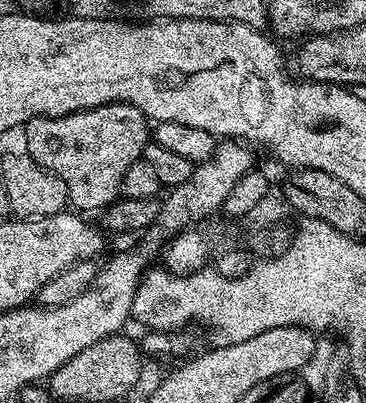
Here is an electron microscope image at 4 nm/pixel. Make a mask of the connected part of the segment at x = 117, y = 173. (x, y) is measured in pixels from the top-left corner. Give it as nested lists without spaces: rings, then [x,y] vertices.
[[[111,102],[60,118],[32,118],[24,123],[22,133],[27,154],[66,184],[69,203],[80,212],[100,212],[121,197],[126,172],[141,161],[144,147],[150,141],[150,122],[128,102]]]

